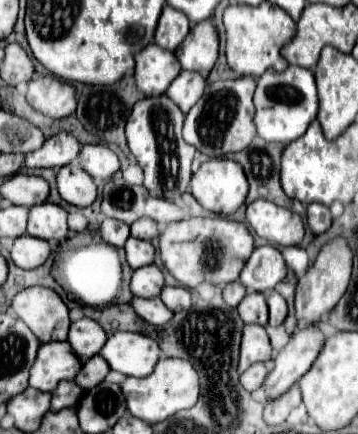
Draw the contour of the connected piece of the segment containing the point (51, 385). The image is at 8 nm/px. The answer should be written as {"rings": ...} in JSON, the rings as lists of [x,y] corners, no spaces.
{"rings":[[[69,342],[41,344],[37,360],[31,368],[29,386],[41,392],[53,392],[61,380],[75,380],[81,368],[83,364],[73,354]]]}

